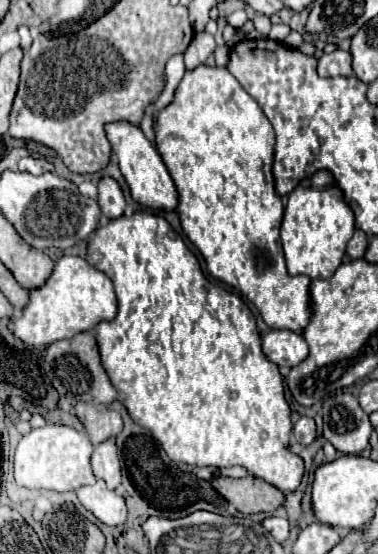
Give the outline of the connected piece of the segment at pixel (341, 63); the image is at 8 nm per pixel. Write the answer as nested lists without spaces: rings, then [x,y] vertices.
[[[335,50],[331,54],[323,54],[317,62],[319,76],[351,76],[351,54],[343,50]]]

